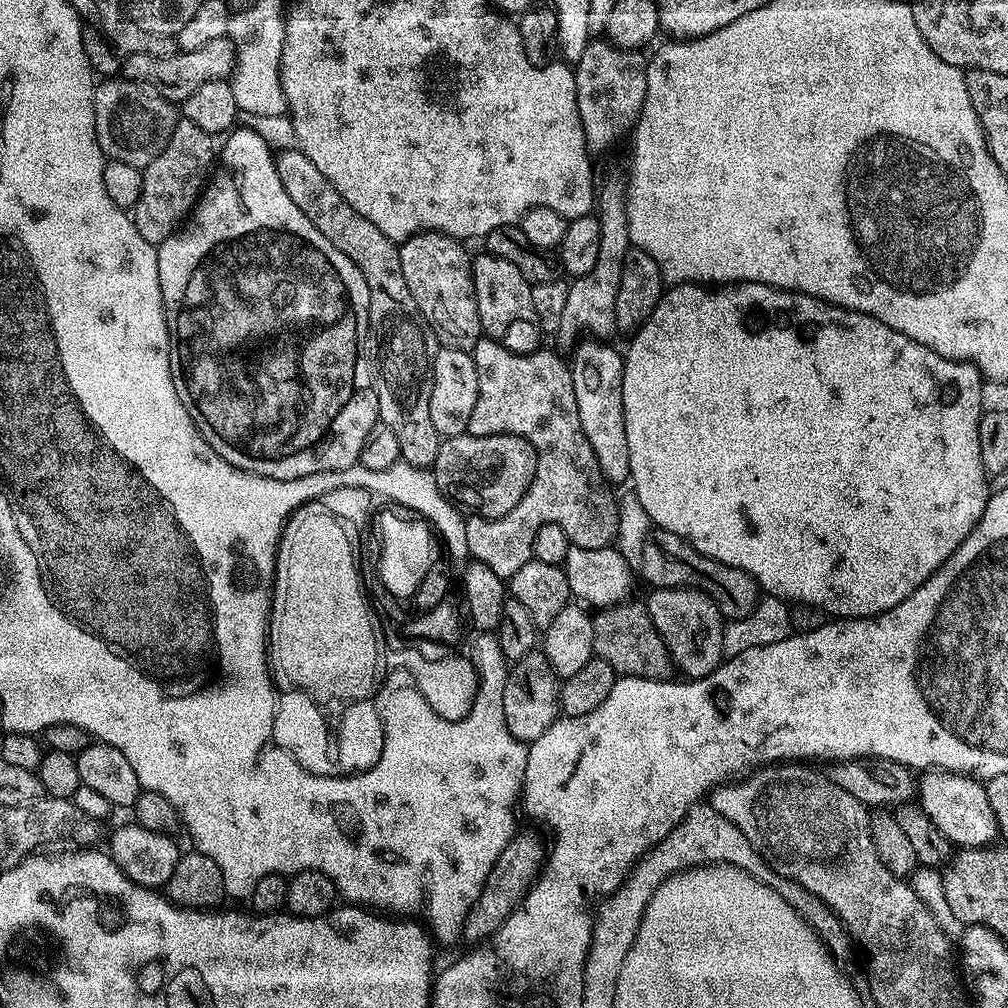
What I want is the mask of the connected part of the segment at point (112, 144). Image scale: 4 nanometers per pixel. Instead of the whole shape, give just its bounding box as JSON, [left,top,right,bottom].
[94,78,178,170]

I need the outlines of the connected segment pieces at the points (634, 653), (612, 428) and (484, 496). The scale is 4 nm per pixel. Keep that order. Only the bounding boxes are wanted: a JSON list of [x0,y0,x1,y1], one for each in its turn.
[[592,603,674,680],[570,342,630,486],[431,436,536,520]]

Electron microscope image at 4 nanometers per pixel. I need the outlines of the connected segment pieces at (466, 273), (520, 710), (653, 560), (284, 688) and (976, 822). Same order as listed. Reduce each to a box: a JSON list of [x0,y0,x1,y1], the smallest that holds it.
[[399,232,482,352],[502,650,561,742],[638,527,758,621],[271,668,390,776],[918,770,1000,848]]

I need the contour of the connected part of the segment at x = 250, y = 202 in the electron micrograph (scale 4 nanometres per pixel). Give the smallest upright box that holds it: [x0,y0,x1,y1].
[156,126,380,480]

